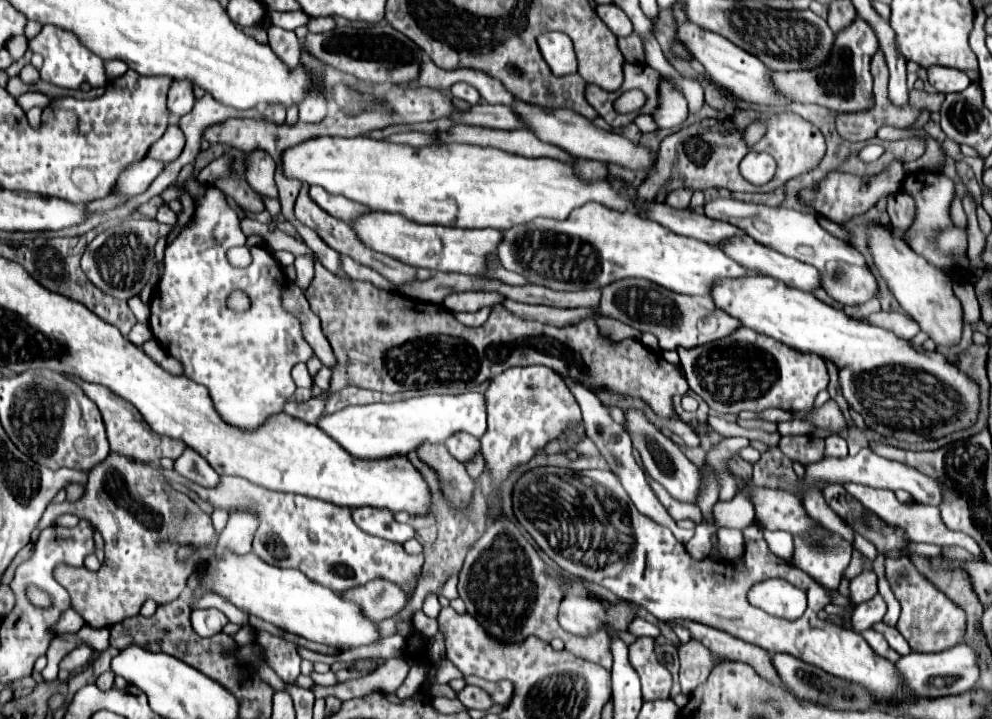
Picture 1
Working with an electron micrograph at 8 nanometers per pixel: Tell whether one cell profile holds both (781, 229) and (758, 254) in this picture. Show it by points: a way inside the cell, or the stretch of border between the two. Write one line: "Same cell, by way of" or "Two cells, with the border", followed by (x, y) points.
Two cells, with the border (744, 234), (750, 235), (755, 241), (787, 257), (792, 257), (797, 261), (802, 261), (815, 267), (819, 272), (822, 288)

